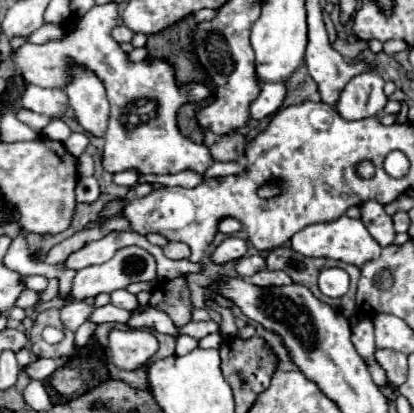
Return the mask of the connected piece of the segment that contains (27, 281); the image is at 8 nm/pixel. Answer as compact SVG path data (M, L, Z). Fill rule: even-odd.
M22 276L22 282L24 282L24 286L26 286L26 288L40 292L40 290L44 290L44 288L46 288L48 278L44 278L44 276Z

